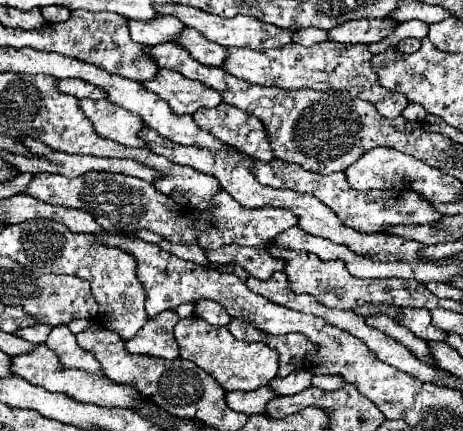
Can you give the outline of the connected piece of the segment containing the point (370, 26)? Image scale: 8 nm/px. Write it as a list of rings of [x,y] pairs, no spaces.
[[[389,18],[385,20],[353,20],[353,22],[345,22],[335,26],[333,30],[327,30],[327,38],[331,42],[339,42],[339,44],[353,44],[353,42],[361,42],[361,44],[371,44],[371,42],[379,42],[385,36],[389,36],[393,32],[393,22],[389,22]]]

